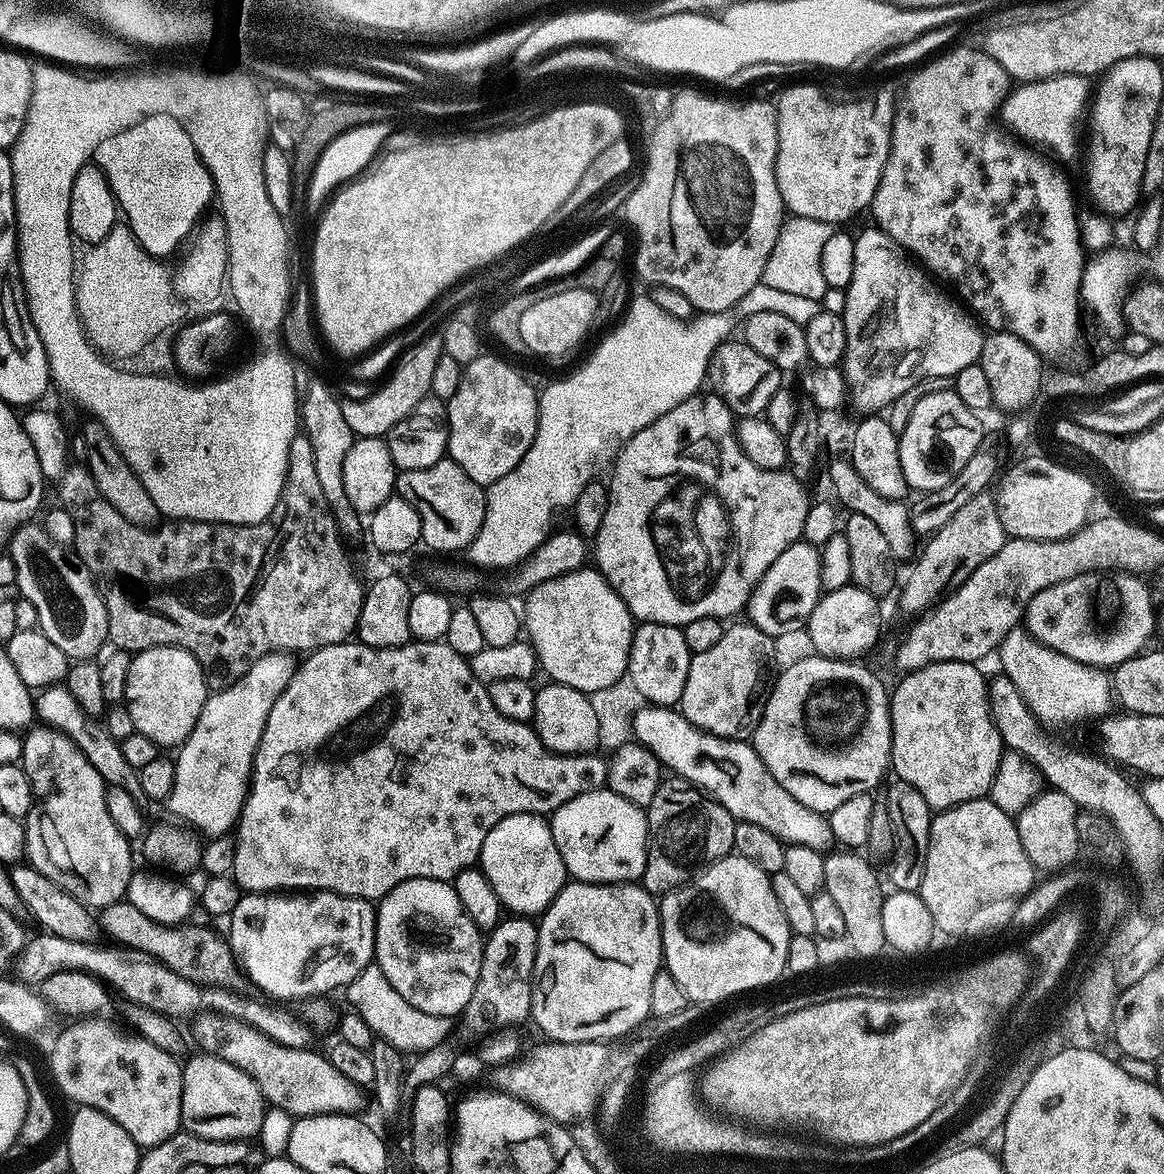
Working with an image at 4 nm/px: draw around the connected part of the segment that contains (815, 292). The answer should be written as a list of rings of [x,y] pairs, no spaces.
[[[801,216],[789,217],[779,232],[770,258],[767,259],[761,283],[773,287],[774,290],[823,301],[829,286],[821,270],[822,249],[833,232],[835,227],[826,222]]]

